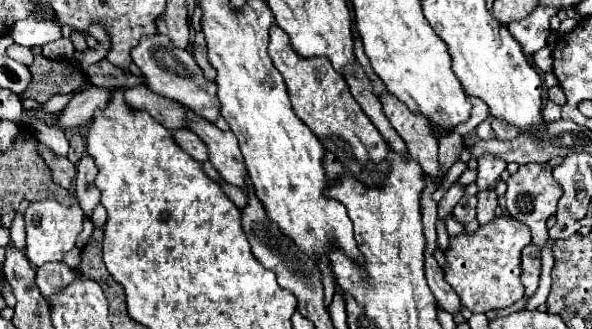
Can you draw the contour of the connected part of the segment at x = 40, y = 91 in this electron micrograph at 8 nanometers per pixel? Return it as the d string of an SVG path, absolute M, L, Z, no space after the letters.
M34 47L34 63L30 65L32 83L22 93L22 99L34 99L46 103L52 95L68 95L92 87L92 83L80 73L80 69L66 59L48 59L42 55L42 49Z

